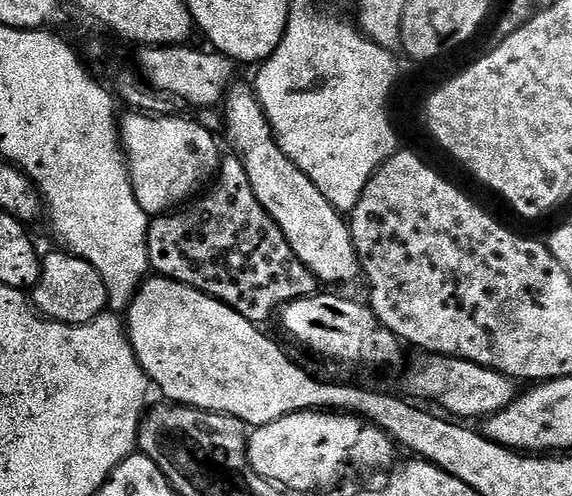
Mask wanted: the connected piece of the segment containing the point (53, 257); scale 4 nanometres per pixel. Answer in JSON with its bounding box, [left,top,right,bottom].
[30,254,110,326]

